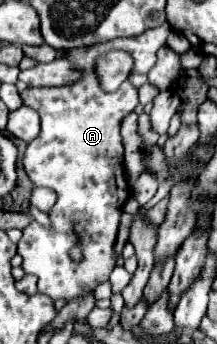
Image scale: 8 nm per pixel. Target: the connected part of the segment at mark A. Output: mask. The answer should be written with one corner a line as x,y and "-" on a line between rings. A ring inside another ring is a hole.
162,24
140,36
116,38
88,48
70,50
66,52
66,58
74,60
76,68
82,68
82,80
68,86
26,88
20,92
22,102
34,108
42,120
38,138
28,144
24,154
24,168
34,186
52,188
58,194
58,202
50,210
52,228
30,222
22,230
18,254
24,258
24,272
38,276
38,292
52,300
72,300
108,280
116,262
112,248
118,234
120,208
130,196
122,164
124,148
120,122
138,106
138,90
130,82
124,82
116,92
104,92
94,72
96,60
112,48
132,48
132,72
148,72
156,62
158,48
166,44
168,34
170,26
-
76,242
84,244
82,262
72,262
70,258
70,248

